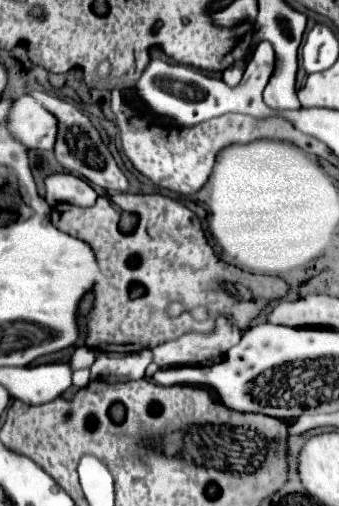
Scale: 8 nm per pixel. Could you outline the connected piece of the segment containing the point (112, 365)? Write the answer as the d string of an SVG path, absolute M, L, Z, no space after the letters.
M100 352L96 362L90 366L90 380L104 380L108 384L114 382L128 382L144 378L146 366L152 362L152 352Z

